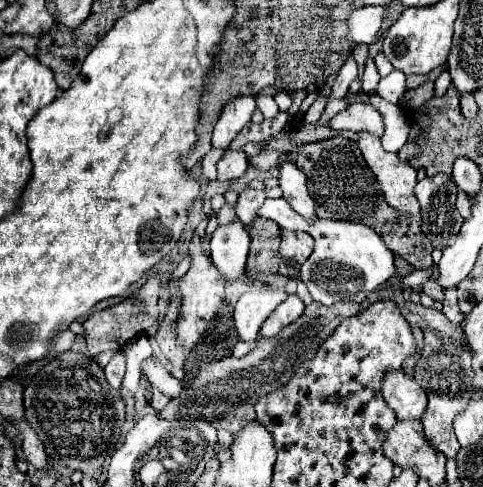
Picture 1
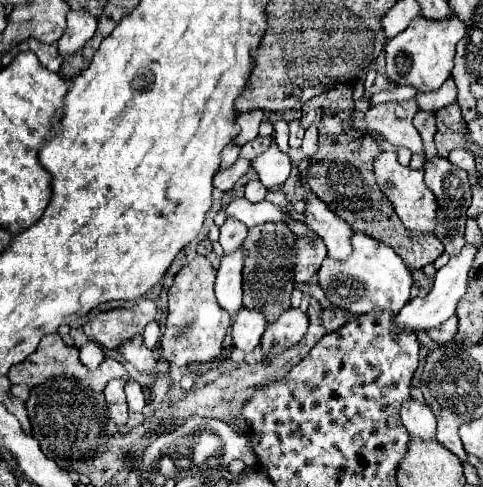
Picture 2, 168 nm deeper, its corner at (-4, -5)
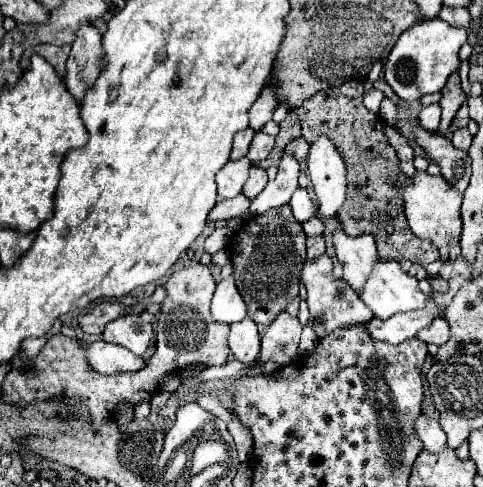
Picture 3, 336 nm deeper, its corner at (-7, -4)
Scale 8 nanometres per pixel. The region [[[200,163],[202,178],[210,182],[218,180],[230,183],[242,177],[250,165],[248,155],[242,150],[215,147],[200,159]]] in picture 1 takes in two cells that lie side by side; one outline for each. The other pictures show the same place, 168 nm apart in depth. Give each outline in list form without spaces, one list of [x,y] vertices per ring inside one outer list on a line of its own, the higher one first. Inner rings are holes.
[[[212,147],[209,152],[200,159],[202,178],[207,181],[216,181],[217,178],[217,162],[224,155],[224,150]]]
[[[228,148],[224,150],[224,155],[217,162],[218,181],[230,182],[242,177],[249,166],[248,155],[242,150]]]

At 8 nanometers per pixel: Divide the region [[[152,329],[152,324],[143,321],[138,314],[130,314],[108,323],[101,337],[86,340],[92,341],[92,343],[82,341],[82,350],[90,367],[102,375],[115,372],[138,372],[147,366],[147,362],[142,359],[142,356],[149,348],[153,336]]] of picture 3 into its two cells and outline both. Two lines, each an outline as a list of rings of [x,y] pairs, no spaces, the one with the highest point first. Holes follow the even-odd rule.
[[[130,314],[108,323],[99,339],[122,346],[134,355],[142,357],[149,348],[152,329],[152,324],[143,321],[138,314]]]
[[[92,338],[86,341],[92,341],[92,343],[84,343],[84,341],[81,343],[83,353],[85,353],[85,358],[88,360],[90,367],[102,375],[109,375],[115,372],[138,372],[147,366],[147,362],[144,361],[142,357],[134,355],[122,346],[107,343],[107,341],[99,338]]]

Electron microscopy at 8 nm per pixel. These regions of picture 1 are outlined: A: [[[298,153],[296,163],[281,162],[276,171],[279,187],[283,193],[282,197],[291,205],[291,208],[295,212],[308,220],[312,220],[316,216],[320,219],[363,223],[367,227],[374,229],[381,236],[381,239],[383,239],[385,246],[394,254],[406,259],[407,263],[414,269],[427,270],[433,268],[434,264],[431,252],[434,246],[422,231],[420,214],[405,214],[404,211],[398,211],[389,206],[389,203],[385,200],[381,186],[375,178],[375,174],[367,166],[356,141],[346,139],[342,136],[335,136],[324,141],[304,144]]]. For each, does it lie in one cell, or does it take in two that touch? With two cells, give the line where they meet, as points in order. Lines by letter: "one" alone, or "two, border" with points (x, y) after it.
A: two, border (296, 163), (296, 166), (305, 176), (306, 188), (314, 203), (316, 215)

